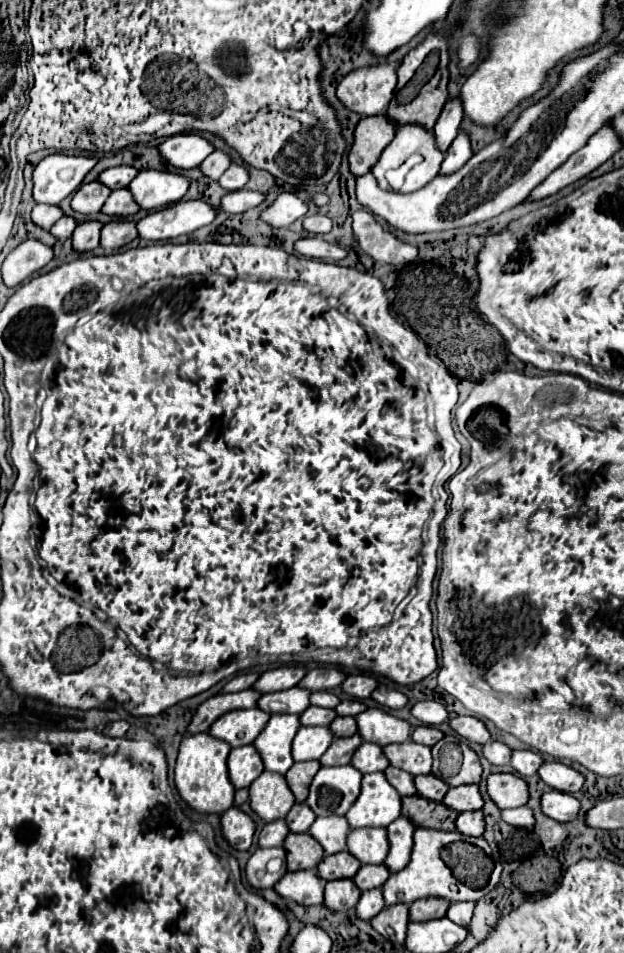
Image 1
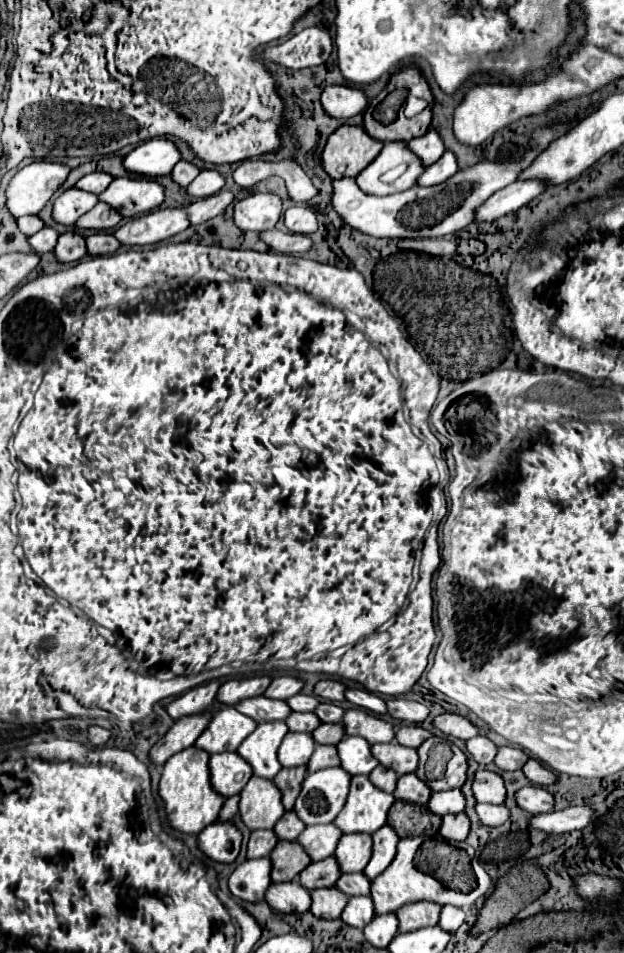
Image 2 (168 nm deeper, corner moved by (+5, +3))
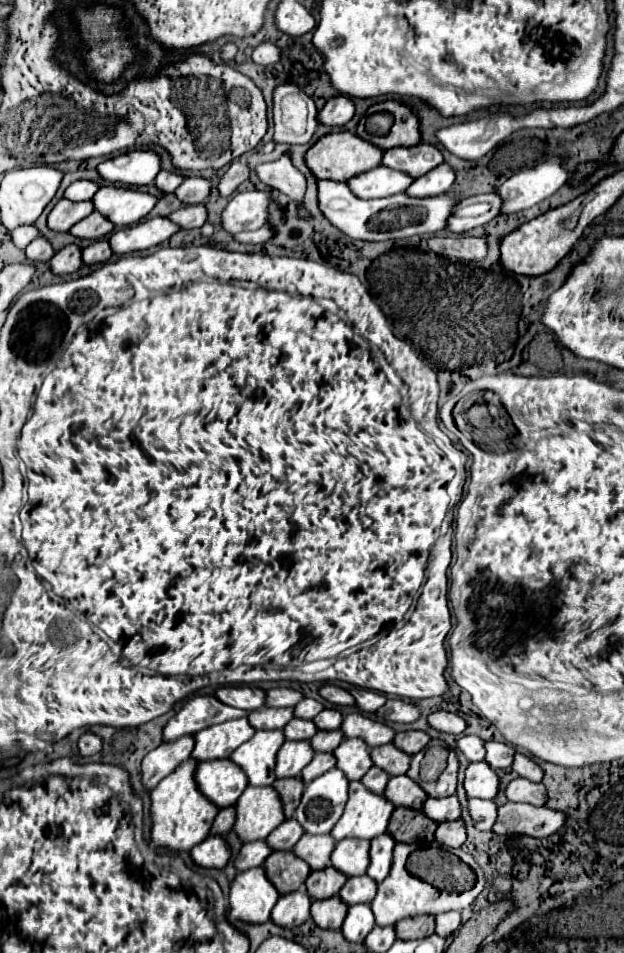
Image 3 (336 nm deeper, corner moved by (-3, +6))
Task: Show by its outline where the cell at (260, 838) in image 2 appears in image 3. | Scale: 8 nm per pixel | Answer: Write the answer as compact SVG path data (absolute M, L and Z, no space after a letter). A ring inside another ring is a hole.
M266 841L248 843L240 849L238 857L234 859L234 867L236 867L236 871L248 871L248 869L254 869L254 867L260 867L270 853L272 851L268 849Z

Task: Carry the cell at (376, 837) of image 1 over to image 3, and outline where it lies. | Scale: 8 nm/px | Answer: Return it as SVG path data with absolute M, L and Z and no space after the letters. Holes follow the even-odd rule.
M344 839L342 843L336 843L330 865L346 877L364 875L368 869L368 849L370 843L362 843L362 839Z

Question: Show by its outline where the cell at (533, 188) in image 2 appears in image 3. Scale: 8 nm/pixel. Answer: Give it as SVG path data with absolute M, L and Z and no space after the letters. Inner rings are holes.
M496 193L466 197L458 205L454 205L452 215L448 217L448 223L446 223L446 231L466 233L474 227L486 225L498 213L500 213L500 199Z

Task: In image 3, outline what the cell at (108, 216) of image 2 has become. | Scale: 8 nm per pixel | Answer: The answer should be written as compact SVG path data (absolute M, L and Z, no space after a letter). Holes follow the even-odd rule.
M96 211L90 213L86 219L78 221L70 229L70 233L80 239L102 239L102 237L110 235L112 231L114 231L114 225L108 219L104 219L102 215L96 215Z

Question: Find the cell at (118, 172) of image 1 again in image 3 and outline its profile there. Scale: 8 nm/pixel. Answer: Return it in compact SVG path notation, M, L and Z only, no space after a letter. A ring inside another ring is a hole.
M76 181L72 183L66 191L64 191L64 199L70 201L88 201L94 197L94 193L98 191L98 185L92 181Z

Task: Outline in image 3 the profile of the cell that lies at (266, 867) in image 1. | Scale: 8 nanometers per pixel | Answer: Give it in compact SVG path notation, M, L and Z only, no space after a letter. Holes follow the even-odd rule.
M262 867L238 873L230 885L230 915L250 925L262 925L270 921L270 911L278 897Z

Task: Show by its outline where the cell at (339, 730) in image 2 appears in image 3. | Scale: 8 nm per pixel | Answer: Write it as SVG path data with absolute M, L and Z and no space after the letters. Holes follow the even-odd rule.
M336 729L336 731L318 731L310 739L310 745L312 745L314 753L322 753L322 751L332 753L340 745L342 739L344 739L344 735L340 733L340 729Z

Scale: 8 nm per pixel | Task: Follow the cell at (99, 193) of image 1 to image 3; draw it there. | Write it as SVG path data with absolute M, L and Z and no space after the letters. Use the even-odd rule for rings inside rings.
M60 199L54 209L48 213L46 225L52 231L70 231L72 225L82 221L86 215L94 211L92 201L82 201L82 203L70 203L68 199Z

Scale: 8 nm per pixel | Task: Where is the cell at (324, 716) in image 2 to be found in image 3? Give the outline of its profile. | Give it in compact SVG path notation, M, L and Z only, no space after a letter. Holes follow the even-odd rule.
M324 709L324 711L320 711L312 721L314 721L314 725L316 725L320 731L334 731L334 729L340 727L342 715L340 715L340 711L336 711L336 709Z

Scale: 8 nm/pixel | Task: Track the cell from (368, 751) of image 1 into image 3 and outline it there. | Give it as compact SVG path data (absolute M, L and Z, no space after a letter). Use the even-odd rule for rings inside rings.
M344 739L334 751L336 767L346 775L348 781L360 781L372 767L372 759L366 743L360 739Z

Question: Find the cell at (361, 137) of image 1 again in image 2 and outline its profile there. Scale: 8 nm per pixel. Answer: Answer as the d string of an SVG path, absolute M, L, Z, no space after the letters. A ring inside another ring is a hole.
M340 126L330 134L324 152L322 164L332 178L358 176L382 150L382 142L366 134L364 126Z

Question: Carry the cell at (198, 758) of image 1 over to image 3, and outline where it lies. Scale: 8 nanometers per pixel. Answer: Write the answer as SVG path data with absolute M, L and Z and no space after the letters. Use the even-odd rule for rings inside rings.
M188 759L174 775L168 775L158 783L158 787L150 793L152 805L150 805L150 819L152 819L152 843L156 847L164 847L168 851L190 851L198 843L202 843L208 837L208 831L212 827L212 821L218 813L216 805L206 801L206 797L196 789L194 783L194 759Z

